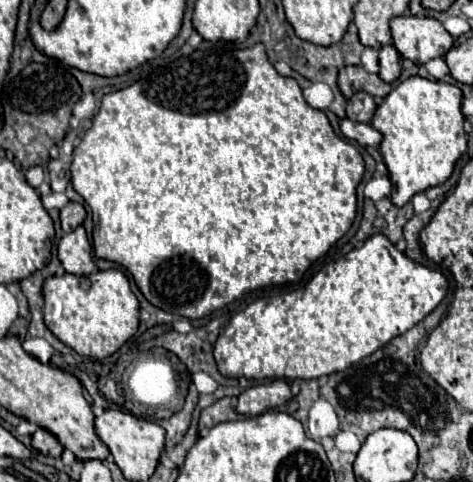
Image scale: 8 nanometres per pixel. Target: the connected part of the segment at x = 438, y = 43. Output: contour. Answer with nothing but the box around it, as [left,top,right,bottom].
[390,16,454,64]

